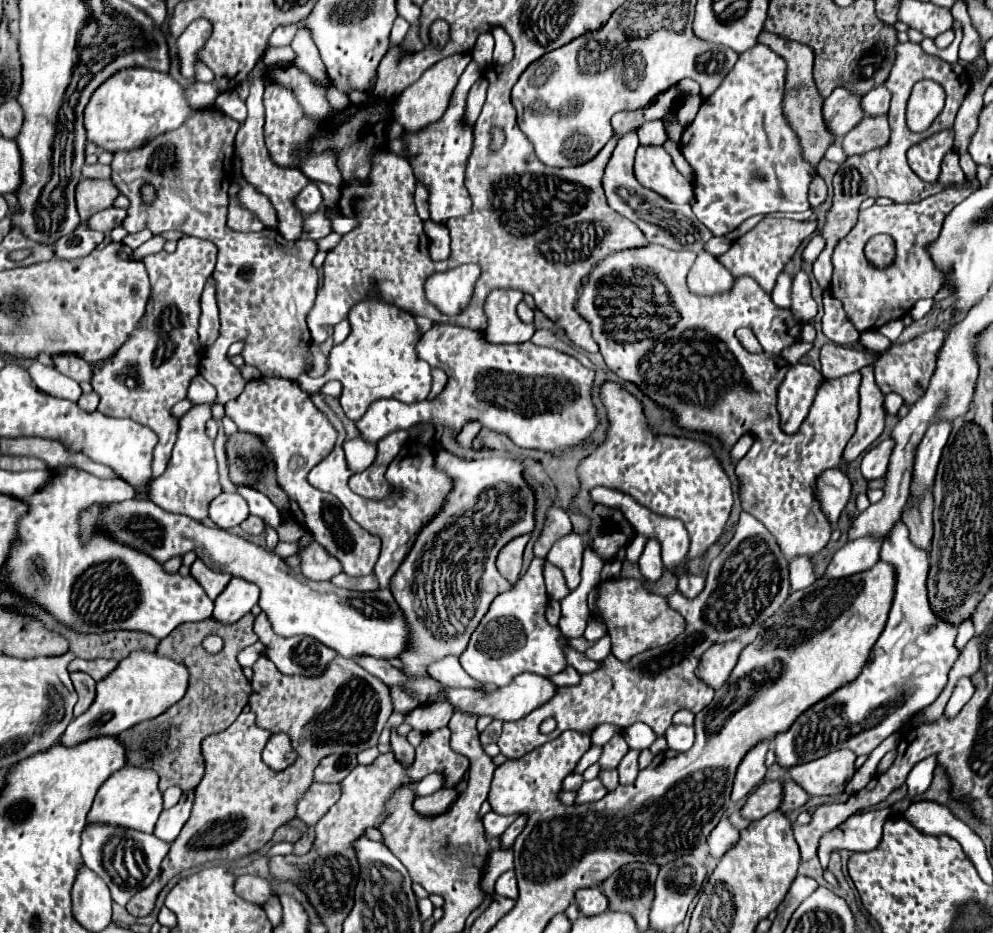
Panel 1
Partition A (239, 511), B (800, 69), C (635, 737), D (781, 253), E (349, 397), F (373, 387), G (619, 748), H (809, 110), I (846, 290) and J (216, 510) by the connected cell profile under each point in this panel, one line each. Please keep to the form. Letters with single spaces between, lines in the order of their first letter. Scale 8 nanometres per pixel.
A J
B H
C
D
E F
G
I

